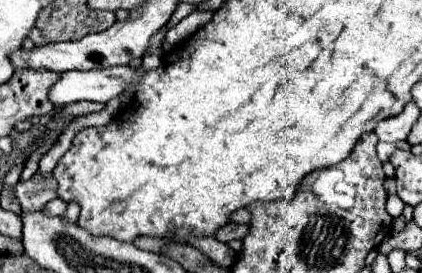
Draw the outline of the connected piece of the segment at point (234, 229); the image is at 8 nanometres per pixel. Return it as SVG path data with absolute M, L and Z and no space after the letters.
M229 223L229 225L225 225L223 229L219 229L219 231L217 231L215 239L223 241L223 243L229 243L229 241L233 241L233 239L243 239L247 233L249 233L249 225Z

